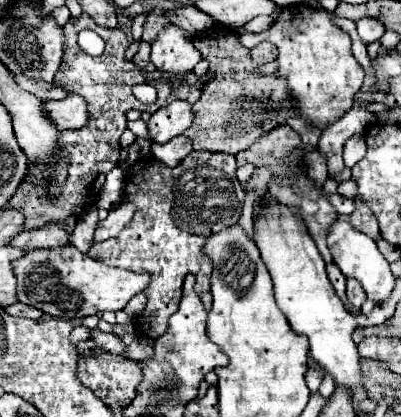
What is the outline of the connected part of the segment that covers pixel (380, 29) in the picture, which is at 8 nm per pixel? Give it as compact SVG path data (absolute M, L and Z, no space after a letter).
M367 16L367 18L361 18L357 22L357 32L359 32L359 36L361 36L363 42L375 42L375 40L379 40L383 36L385 26L379 20Z

